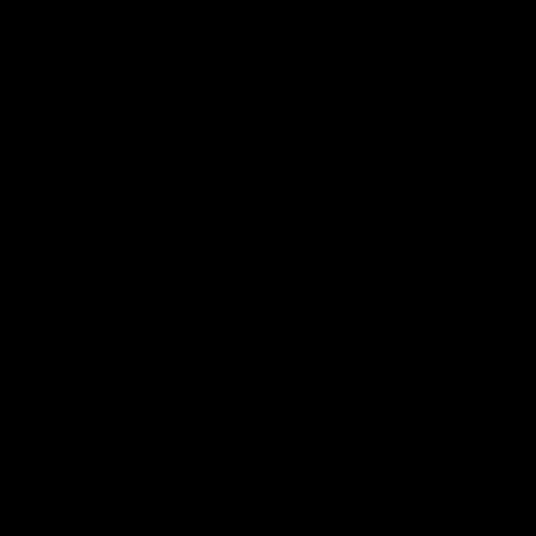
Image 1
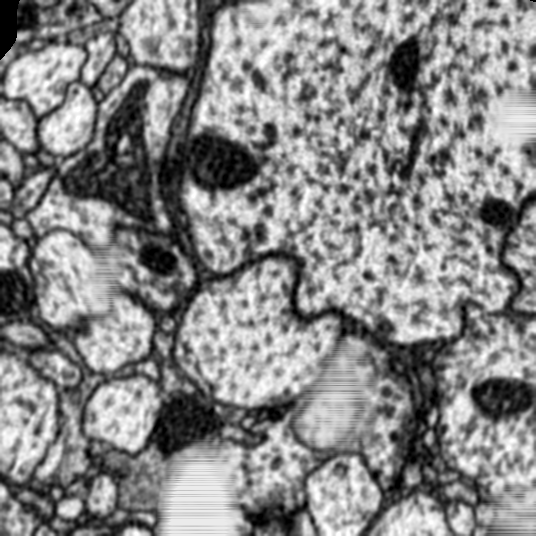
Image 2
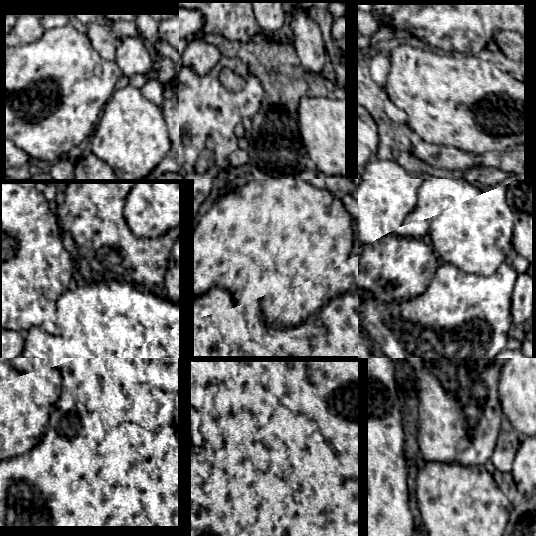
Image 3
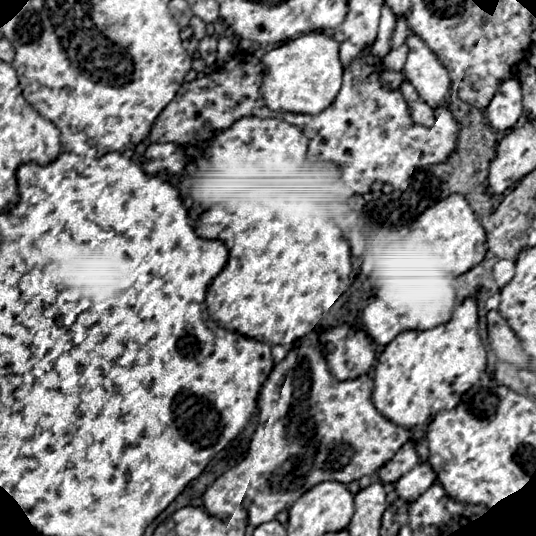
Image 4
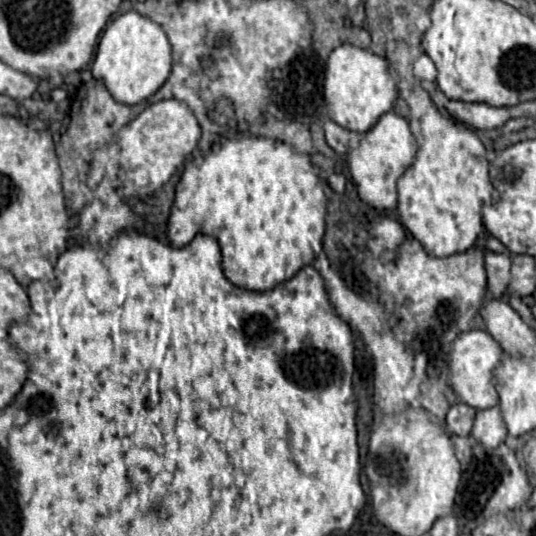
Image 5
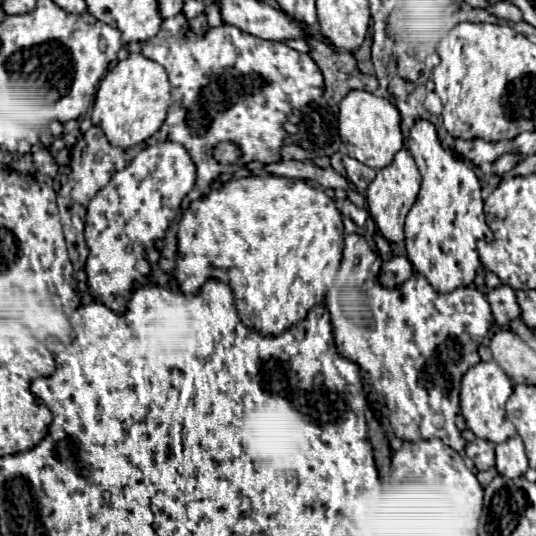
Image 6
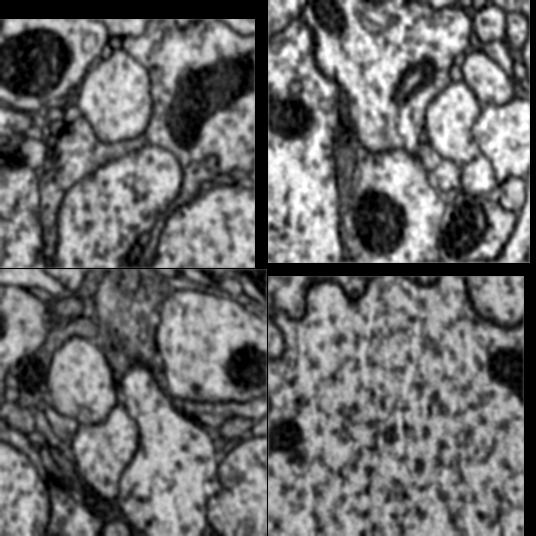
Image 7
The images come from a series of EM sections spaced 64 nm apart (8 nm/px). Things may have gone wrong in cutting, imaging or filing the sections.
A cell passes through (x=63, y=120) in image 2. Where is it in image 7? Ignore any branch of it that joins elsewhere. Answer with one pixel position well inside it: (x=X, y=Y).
(x=449, y=119)

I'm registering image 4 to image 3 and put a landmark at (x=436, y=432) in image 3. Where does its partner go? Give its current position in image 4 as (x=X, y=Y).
(x=223, y=500)

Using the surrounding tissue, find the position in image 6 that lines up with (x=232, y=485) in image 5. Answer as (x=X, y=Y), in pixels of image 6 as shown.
(x=256, y=530)

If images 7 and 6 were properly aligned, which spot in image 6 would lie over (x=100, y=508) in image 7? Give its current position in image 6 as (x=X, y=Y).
(x=387, y=247)

